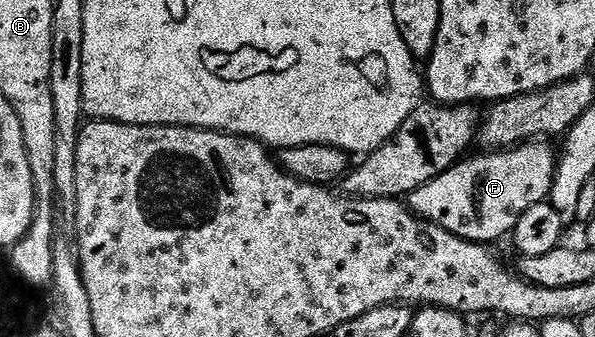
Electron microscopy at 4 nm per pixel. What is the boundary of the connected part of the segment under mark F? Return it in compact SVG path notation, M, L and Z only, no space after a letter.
M531 140L509 150L481 152L475 158L459 160L451 170L445 170L411 192L408 205L425 222L452 232L452 236L494 244L505 234L506 237L513 235L520 216L524 216L528 208L549 199L556 154L546 146L549 145L545 141Z

